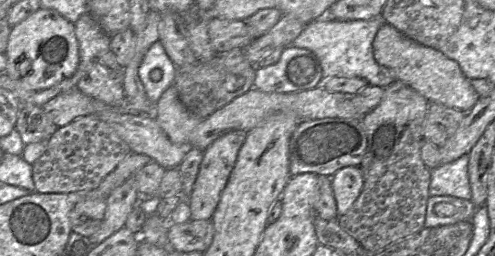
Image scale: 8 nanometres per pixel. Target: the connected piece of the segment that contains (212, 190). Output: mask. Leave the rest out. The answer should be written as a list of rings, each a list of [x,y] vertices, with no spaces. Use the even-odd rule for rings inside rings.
[[[229,131],[217,138],[203,151],[203,159],[192,193],[186,199],[191,211],[190,220],[207,220],[212,218],[246,136],[247,132],[245,131]]]

